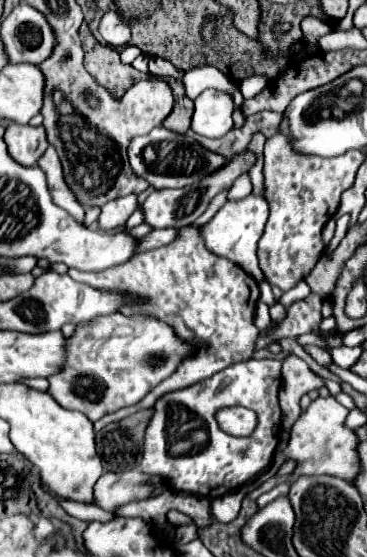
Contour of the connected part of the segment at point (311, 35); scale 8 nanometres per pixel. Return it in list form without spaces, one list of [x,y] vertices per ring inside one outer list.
[[[303,17],[301,29],[303,29],[303,33],[307,33],[307,39],[309,39],[307,43],[313,45],[313,47],[317,45],[317,41],[319,41],[321,35],[325,35],[325,33],[331,31],[331,27],[323,19],[319,19],[319,17]]]

